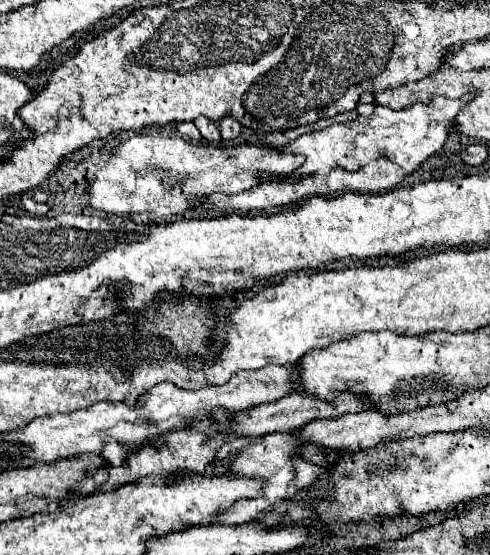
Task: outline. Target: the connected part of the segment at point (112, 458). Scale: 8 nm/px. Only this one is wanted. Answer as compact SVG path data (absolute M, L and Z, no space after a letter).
M107 440L107 446L105 446L105 450L103 450L103 458L105 458L111 466L119 466L119 464L125 462L129 450L133 450L133 448L129 448L127 444L121 444L121 442L117 442L117 440Z

